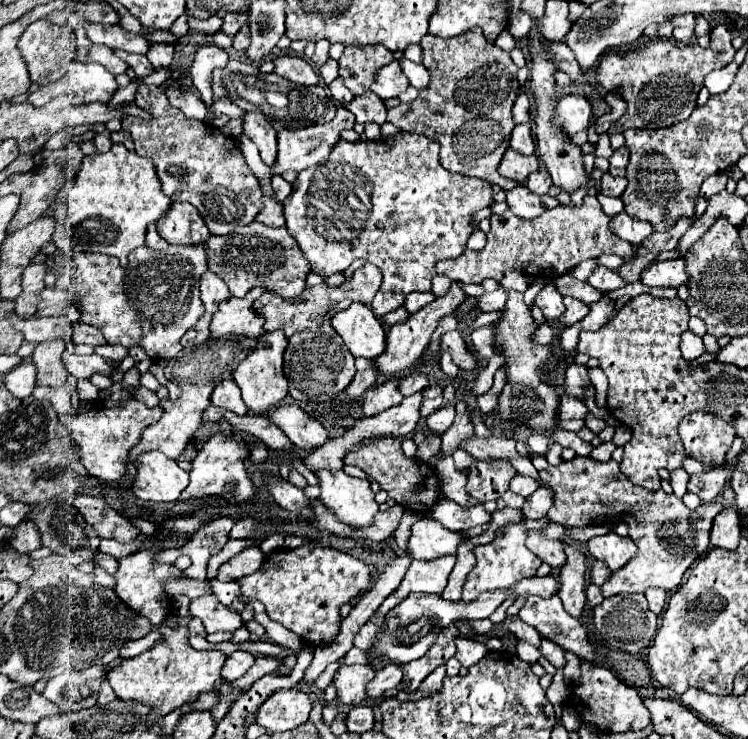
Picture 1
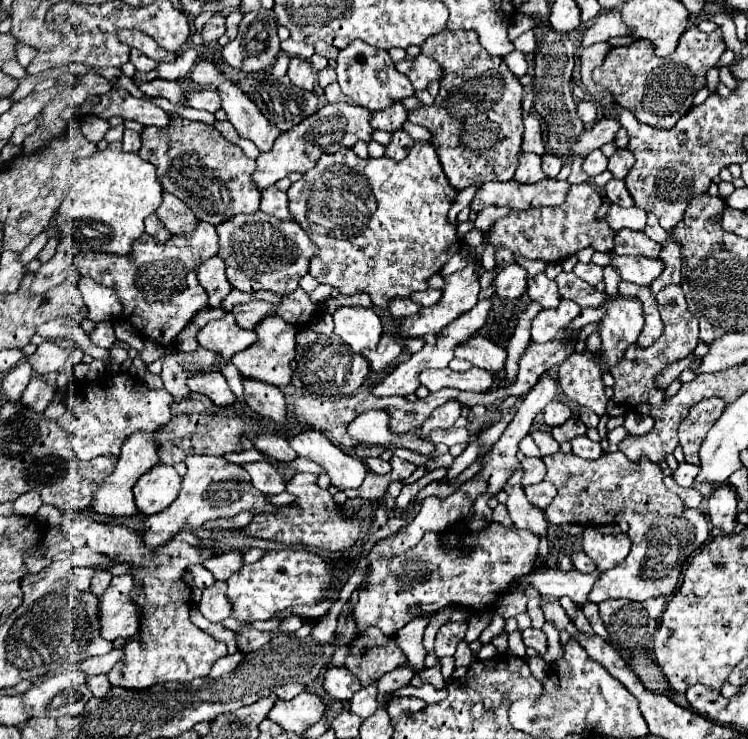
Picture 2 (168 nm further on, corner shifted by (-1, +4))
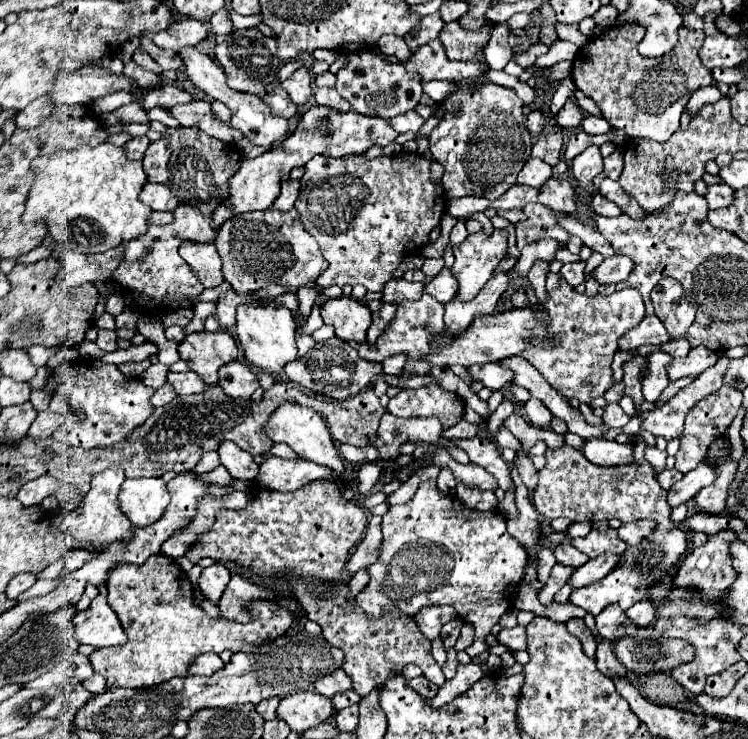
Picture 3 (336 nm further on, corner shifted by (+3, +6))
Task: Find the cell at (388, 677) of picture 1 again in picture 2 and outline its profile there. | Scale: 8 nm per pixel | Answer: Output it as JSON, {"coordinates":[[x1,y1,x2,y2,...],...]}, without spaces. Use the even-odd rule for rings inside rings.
{"coordinates":[[377,682,355,692,355,696,349,700,349,710,361,718,369,718,377,710]]}

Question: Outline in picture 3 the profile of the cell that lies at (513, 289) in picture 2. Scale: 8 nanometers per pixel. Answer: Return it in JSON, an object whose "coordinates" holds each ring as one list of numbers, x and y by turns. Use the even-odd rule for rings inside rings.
{"coordinates":[[547,238,547,240,537,240,527,244,527,248,521,250,521,258,515,264,515,272,519,276,525,276,529,272,529,268,533,266,535,260,547,260,551,262,555,258,555,252,559,250,559,244,555,244,555,240]]}

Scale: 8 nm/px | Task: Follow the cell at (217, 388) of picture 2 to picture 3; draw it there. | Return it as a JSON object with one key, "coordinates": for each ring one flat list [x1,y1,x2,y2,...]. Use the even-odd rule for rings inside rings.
{"coordinates":[[191,370,187,372,169,372,167,382,173,386,173,390,183,396,183,394,197,394,205,390,205,384,199,380,199,376]]}

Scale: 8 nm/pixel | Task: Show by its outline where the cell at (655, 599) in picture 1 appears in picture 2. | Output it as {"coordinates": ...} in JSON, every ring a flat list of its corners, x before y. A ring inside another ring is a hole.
{"coordinates":[[657,596,657,598,651,598,651,600,645,600,643,602,643,608,647,610,647,614,651,618,659,618,663,608,665,608,665,598,663,596]]}

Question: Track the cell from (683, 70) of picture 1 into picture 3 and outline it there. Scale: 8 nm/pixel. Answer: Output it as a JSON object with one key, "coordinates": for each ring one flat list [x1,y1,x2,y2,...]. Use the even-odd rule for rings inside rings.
{"coordinates":[[623,24,623,28,611,26,609,30,587,42,575,56,571,78,575,86,589,96,603,116,621,128,629,138,651,138,665,142,679,128,681,112,691,94,713,82,711,70,703,68,699,60,699,48,703,44,703,30,679,28,677,46,663,58,639,56,638,44,646,28,639,24]]}

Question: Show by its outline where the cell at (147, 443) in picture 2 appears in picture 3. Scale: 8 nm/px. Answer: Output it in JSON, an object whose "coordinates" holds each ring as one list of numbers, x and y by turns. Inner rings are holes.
{"coordinates":[[105,470,105,472,97,474,97,476,93,476,91,490,85,496,85,500,77,506,77,510,67,514,65,520,61,522,61,534,65,538,63,542,65,542,67,552,71,552,71,550,101,552,111,542,127,544,131,540,131,534,133,534,131,524,121,514,121,510,117,506,117,494,119,494,119,488,121,488,123,480,125,480,123,470]]}

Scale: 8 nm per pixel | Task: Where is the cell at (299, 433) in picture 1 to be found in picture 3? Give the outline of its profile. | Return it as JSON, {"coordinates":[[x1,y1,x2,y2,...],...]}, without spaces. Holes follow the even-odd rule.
{"coordinates":[[233,360,231,364,225,364,223,368,219,368,219,386,227,396,247,400,253,396,259,382,247,364]]}

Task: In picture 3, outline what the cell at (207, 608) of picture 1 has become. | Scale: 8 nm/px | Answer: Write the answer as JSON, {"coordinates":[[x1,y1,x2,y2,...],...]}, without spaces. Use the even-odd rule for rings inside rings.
{"coordinates":[[215,562,213,566,203,568,197,584,199,584,203,596,207,600,211,600,213,604,217,604,219,598,221,598,221,594,223,594,223,590,229,584,229,580,231,580,231,572,221,562]]}

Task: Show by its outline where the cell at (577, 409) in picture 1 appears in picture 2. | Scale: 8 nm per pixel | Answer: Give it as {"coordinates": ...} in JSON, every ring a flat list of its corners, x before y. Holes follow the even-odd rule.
{"coordinates":[[551,402,545,410,543,410,543,422,547,426,559,426,559,424,565,424,569,418,573,418,573,410,569,404,565,402]]}

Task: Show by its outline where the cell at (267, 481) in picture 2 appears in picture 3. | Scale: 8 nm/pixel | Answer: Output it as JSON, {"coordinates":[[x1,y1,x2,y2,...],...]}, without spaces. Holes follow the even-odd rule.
{"coordinates":[[221,442,219,444,219,462,227,468,227,472,237,480,253,480,253,456,245,450,241,450,233,442]]}

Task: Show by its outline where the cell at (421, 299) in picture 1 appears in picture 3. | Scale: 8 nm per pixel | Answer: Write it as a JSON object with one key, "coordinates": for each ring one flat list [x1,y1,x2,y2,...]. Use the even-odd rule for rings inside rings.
{"coordinates":[[443,268,433,280,429,280,425,284,425,292,431,294,435,300,447,304,455,292,457,292,457,284,455,284,455,276,451,276,449,268]]}

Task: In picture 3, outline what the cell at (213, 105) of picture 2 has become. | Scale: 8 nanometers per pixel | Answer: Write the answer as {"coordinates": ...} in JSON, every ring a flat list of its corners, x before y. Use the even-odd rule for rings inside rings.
{"coordinates":[[163,84,161,88,155,88,155,90,149,90,145,92,143,100,141,100,141,108,145,112,149,112,151,108,155,106,163,106,163,108,171,108,175,104,187,104,191,102,193,96,185,90,179,90,177,86,169,86,169,84]]}

